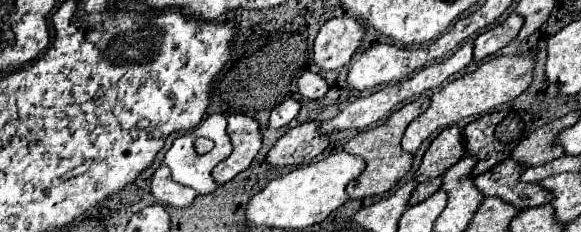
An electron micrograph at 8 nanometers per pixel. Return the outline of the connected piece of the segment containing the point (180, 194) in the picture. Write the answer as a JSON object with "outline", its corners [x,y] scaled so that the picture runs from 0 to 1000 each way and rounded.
{"outline":[[[282,703],[262,754],[258,823],[269,849],[269,866],[275,866],[279,884],[293,884],[293,892],[306,892],[306,901],[324,892],[337,849],[337,823],[330,806],[296,780],[289,711],[282,711]]]}

